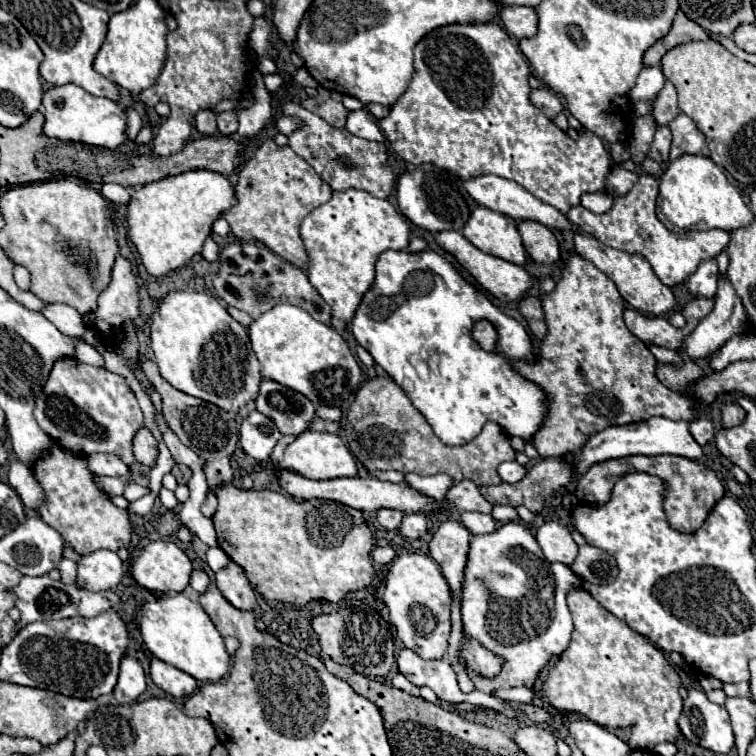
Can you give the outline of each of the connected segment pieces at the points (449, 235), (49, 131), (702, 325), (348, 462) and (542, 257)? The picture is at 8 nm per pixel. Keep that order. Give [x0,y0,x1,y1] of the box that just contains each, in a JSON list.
[[434,230,534,302],[44,84,124,150],[680,278,748,360],[282,432,358,480],[518,220,560,264]]

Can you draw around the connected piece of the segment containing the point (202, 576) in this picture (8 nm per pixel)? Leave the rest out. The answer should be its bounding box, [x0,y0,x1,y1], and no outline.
[190,570,210,594]

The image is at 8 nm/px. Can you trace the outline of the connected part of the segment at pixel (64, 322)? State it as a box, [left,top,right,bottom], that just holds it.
[42,304,86,342]

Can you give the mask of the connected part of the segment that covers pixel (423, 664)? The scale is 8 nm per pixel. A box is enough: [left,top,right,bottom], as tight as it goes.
[396,648,504,710]

